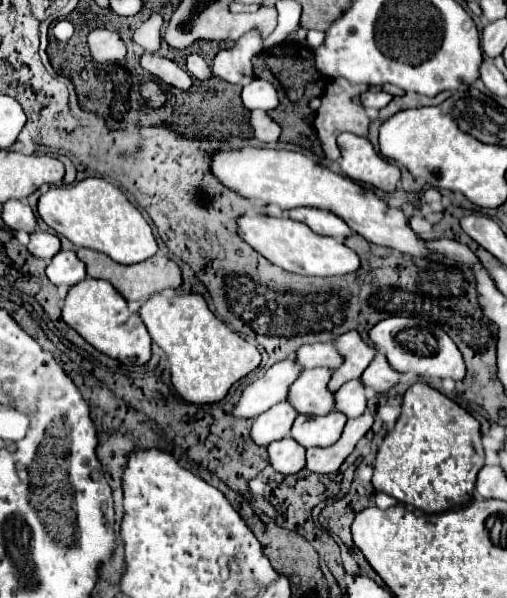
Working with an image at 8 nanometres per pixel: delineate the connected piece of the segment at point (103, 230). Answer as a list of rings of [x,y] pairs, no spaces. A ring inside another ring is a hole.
[[[90,177],[76,185],[50,187],[38,199],[38,215],[50,229],[54,229],[58,235],[64,235],[76,247],[88,247],[106,253],[122,265],[140,263],[158,251],[152,229],[142,213],[118,187],[106,179]]]

